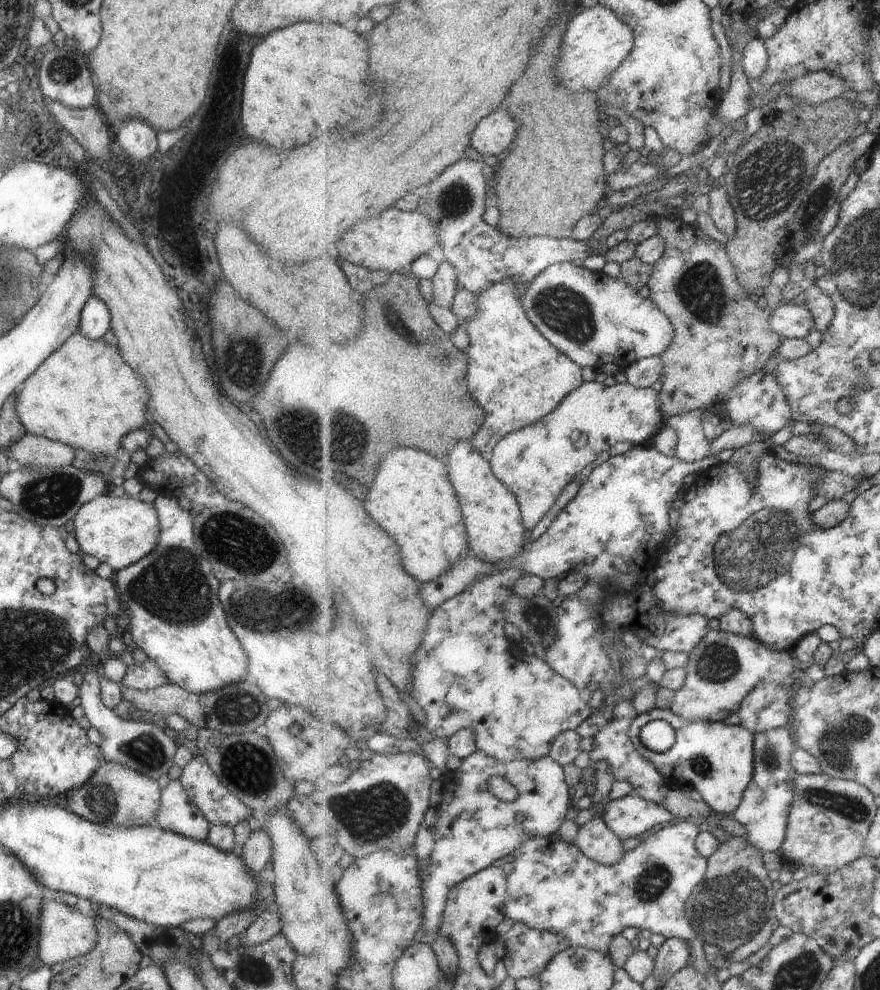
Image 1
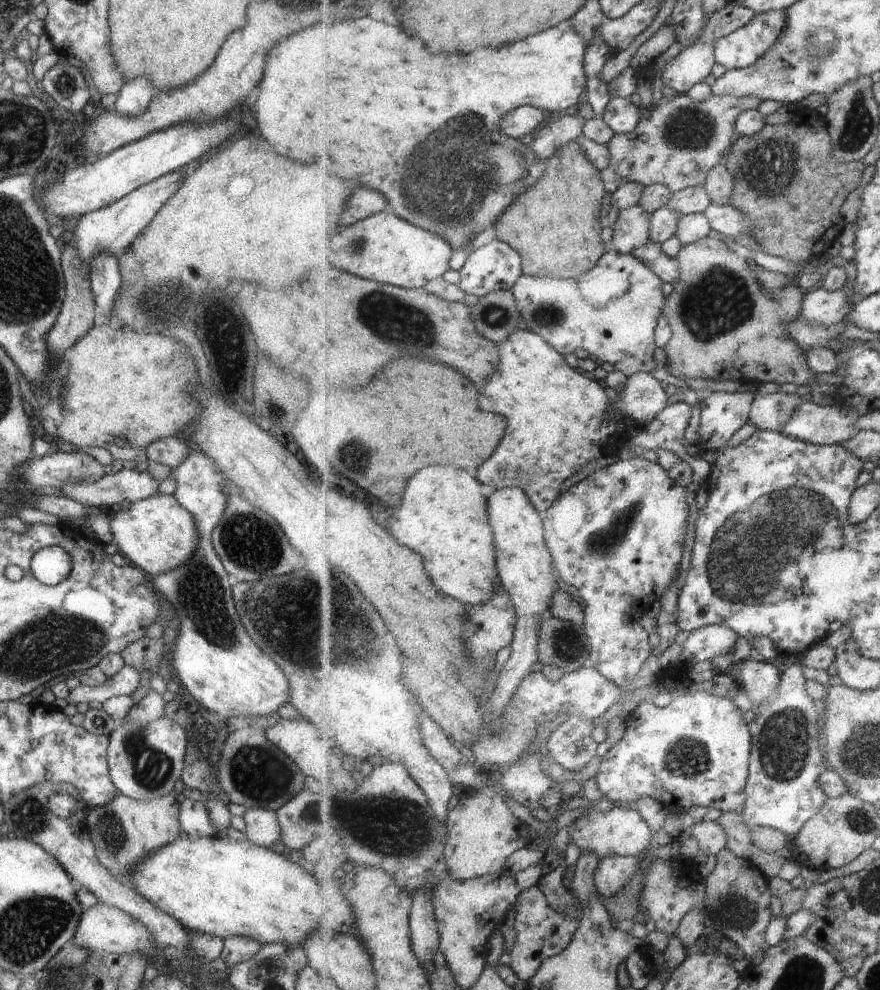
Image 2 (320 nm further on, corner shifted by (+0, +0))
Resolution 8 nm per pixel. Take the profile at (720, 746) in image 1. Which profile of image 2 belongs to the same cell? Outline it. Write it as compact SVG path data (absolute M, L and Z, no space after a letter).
M691 666L679 672L675 680L659 678L653 686L657 686L661 691L673 693L673 700L666 707L657 707L651 699L647 699L637 707L637 710L628 714L625 719L625 732L622 739L617 741L602 757L600 771L595 778L600 792L613 802L637 803L640 798L653 797L662 803L674 803L681 805L683 808L687 808L687 806L707 807L708 809L715 808L722 813L737 813L742 815L746 805L746 786L750 777L750 754L752 751L752 734L750 726L745 722L745 718L743 718L742 710L729 697L709 692L706 688L703 688L703 683L698 683L695 679L691 678Z

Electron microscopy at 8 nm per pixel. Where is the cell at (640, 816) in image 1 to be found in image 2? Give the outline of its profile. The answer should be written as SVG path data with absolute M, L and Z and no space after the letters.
M613 807L607 812L593 810L583 813L568 826L569 839L581 852L595 852L599 858L610 855L636 856L649 849L654 832L638 810Z

